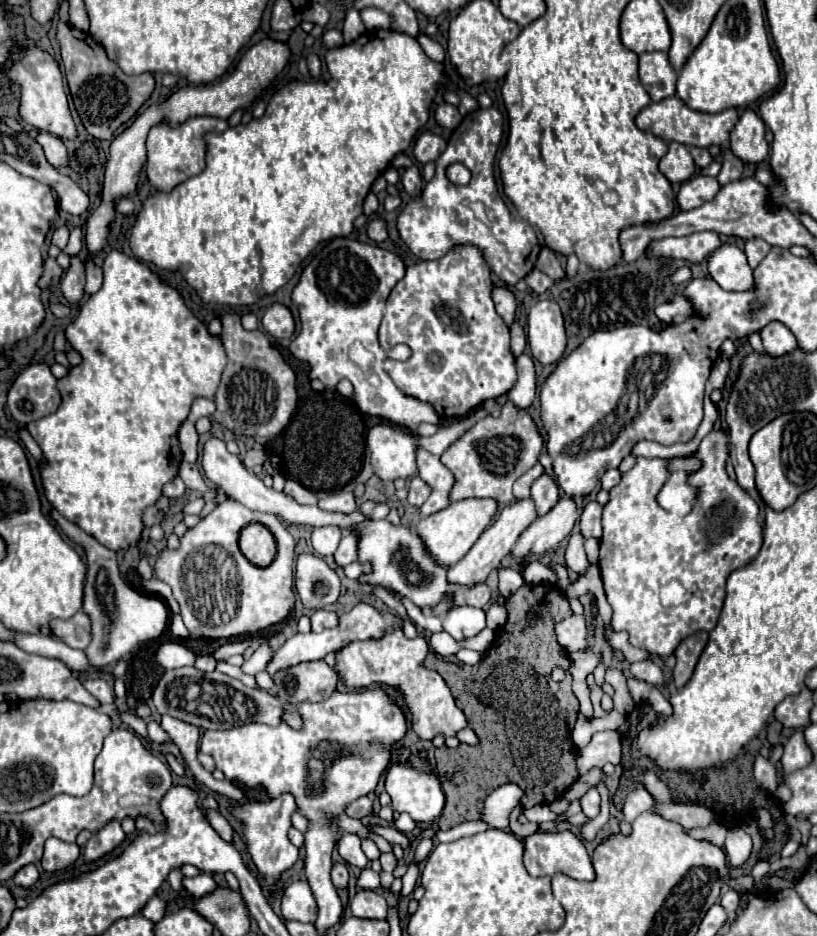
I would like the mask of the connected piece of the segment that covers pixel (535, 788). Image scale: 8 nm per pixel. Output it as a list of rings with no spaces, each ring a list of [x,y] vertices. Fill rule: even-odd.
[[[525,584],[521,590],[517,590],[507,598],[505,606],[509,612],[509,620],[503,628],[497,630],[491,648],[483,654],[479,664],[475,666],[449,664],[441,660],[435,652],[429,652],[425,658],[425,666],[439,672],[445,678],[447,686],[455,696],[457,706],[463,710],[467,718],[469,728],[473,728],[479,738],[477,746],[459,744],[453,750],[439,748],[435,752],[437,770],[443,776],[447,776],[447,780],[443,782],[447,792],[447,806],[443,810],[443,816],[439,818],[441,830],[449,830],[467,820],[479,820],[479,810],[483,808],[485,796],[491,794],[503,782],[517,782],[525,790],[523,806],[531,808],[537,804],[551,804],[553,800],[561,798],[567,786],[571,786],[579,778],[573,758],[573,740],[571,740],[571,730],[579,714],[579,702],[571,690],[571,676],[567,676],[563,682],[553,682],[549,676],[555,666],[569,668],[569,656],[559,646],[553,632],[555,622],[571,614],[569,602],[551,584],[541,584],[541,586]],[[529,612],[535,612],[533,622],[527,620]]]

